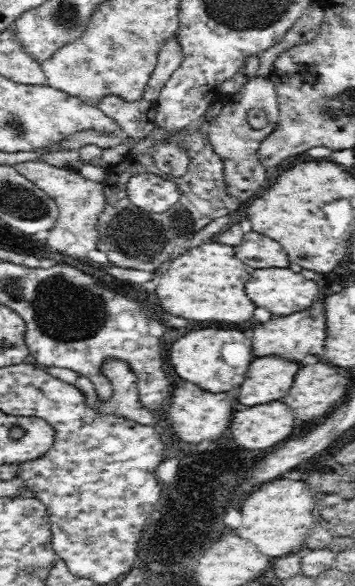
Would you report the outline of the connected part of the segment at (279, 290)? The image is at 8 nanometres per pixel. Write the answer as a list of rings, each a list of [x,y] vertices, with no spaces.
[[[260,268],[246,282],[246,292],[258,308],[286,316],[306,310],[314,302],[318,286],[290,268]]]

